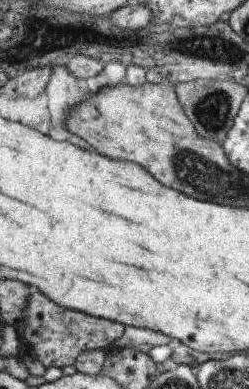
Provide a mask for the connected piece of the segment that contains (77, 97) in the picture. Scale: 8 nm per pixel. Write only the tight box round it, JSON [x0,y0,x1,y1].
[46,63,94,150]

